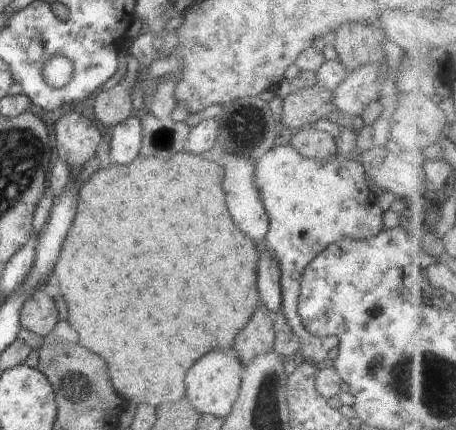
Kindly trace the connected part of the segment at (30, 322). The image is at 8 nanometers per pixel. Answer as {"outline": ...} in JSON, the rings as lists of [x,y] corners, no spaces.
{"outline":[[[53,276],[51,281],[47,281],[45,284],[36,288],[36,290],[27,298],[27,301],[24,301],[20,311],[20,322],[22,327],[28,332],[33,332],[43,337],[49,335],[49,333],[53,331],[55,324],[59,321],[56,303],[51,295],[48,295],[45,291],[45,286],[50,282],[54,282]]]}

